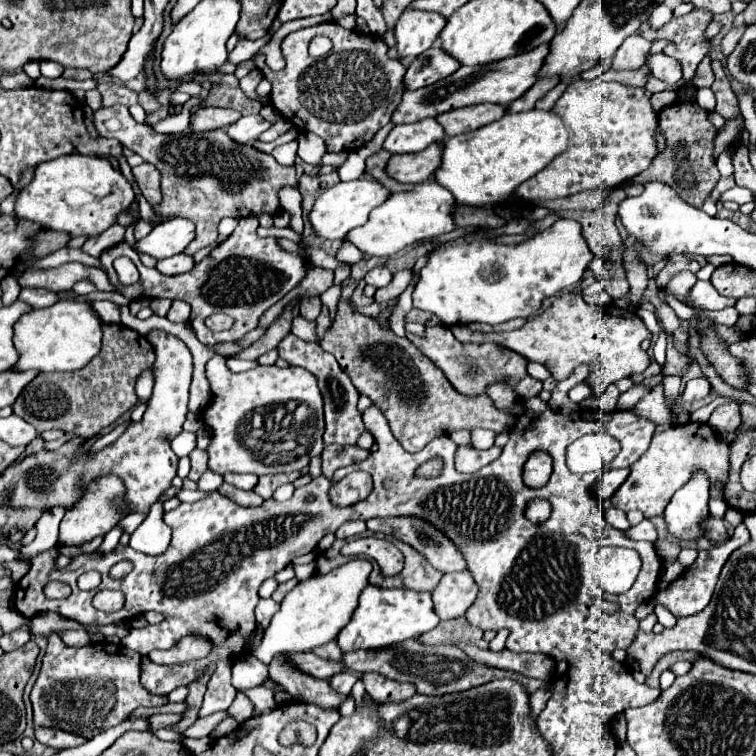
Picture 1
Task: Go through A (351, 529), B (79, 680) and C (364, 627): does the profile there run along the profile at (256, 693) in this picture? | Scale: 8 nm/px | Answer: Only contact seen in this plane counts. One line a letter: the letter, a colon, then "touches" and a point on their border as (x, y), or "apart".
A: apart
B: apart
C: apart

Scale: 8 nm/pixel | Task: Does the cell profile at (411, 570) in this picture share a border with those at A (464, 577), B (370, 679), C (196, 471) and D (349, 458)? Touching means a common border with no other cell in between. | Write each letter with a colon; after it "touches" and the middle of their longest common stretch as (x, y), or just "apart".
A: touches (438, 582)
B: apart
C: apart
D: apart

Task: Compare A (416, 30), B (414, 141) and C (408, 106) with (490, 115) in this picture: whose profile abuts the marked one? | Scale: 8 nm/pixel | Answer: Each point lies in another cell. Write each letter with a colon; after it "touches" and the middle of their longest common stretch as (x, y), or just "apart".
A: apart
B: touches (441, 126)
C: touches (471, 104)

